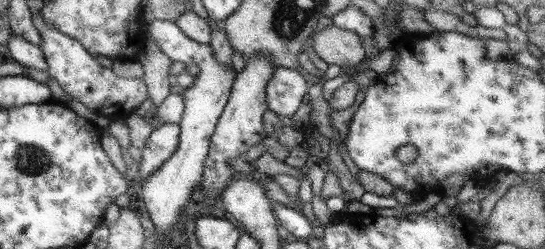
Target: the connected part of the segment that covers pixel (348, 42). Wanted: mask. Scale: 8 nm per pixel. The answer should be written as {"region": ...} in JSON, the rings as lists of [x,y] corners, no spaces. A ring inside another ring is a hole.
{"region":[[[332,25],[312,37],[314,51],[328,65],[339,65],[344,71],[350,71],[367,59],[363,38],[351,30]]]}

